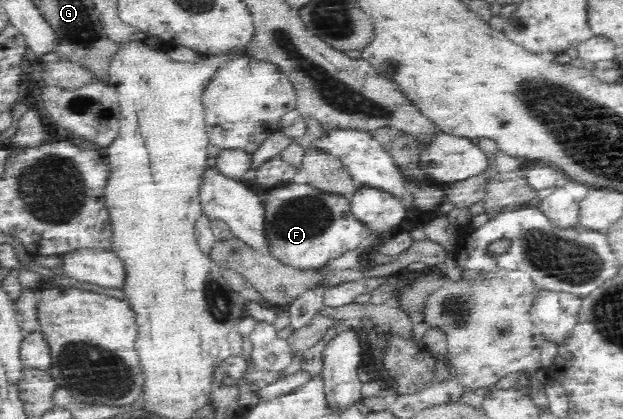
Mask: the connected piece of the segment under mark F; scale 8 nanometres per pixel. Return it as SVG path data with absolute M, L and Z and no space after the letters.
M290 182L268 188L261 201L265 210L266 252L278 262L298 270L322 269L326 262L358 248L370 235L369 230L354 218L347 198L322 192L308 183Z

